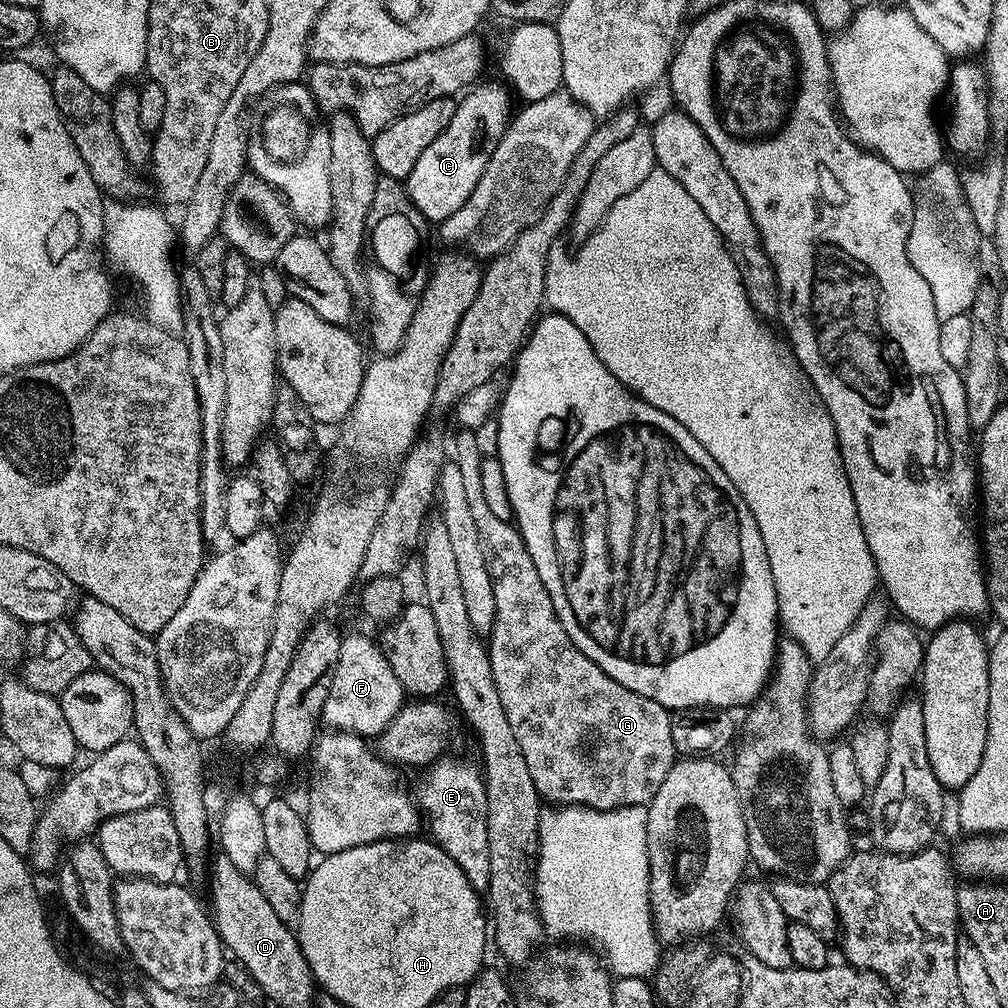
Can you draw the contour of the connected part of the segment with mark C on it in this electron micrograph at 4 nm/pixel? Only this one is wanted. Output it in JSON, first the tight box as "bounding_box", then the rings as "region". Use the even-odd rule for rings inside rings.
{"bounding_box":[408,83,509,222],"region":[[[484,83],[469,87],[459,97],[450,126],[446,126],[430,146],[426,146],[422,158],[418,158],[414,170],[410,170],[408,175],[408,198],[429,222],[450,218],[450,214],[457,212],[466,198],[474,194],[474,186],[478,186],[478,178],[482,178],[482,170],[486,170],[490,154],[498,150],[498,142],[502,142],[502,134],[508,129],[509,89],[503,83]]]}

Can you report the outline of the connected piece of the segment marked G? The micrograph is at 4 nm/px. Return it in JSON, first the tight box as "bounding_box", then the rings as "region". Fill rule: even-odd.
{"bounding_box":[450,427,678,812],"region":[[[461,427],[456,437],[450,440],[450,456],[462,473],[464,490],[466,493],[466,503],[470,505],[470,511],[474,518],[475,528],[478,529],[478,543],[482,545],[482,558],[486,558],[486,571],[490,574],[490,586],[494,586],[494,626],[490,633],[490,639],[486,642],[488,657],[490,658],[490,670],[494,678],[494,686],[498,690],[498,698],[502,698],[502,710],[506,710],[506,719],[510,721],[510,726],[514,729],[514,738],[518,738],[518,746],[522,746],[522,758],[526,758],[526,766],[530,770],[530,778],[534,778],[534,786],[538,790],[541,801],[552,806],[579,806],[582,808],[601,808],[603,812],[611,808],[625,808],[626,806],[646,806],[658,794],[658,786],[666,782],[666,774],[670,774],[672,765],[678,759],[678,753],[674,746],[674,738],[670,738],[670,722],[672,717],[669,709],[663,708],[656,700],[646,698],[642,694],[634,694],[634,690],[626,690],[622,682],[614,682],[610,674],[598,667],[574,642],[570,642],[570,634],[562,626],[558,614],[554,610],[554,602],[550,602],[550,594],[538,578],[538,570],[534,570],[534,558],[524,545],[524,539],[520,536],[520,530],[515,523],[506,522],[493,515],[489,509],[489,504],[485,501],[485,492],[482,491],[482,462],[484,456],[480,452],[480,440],[475,431],[471,428]]]}

